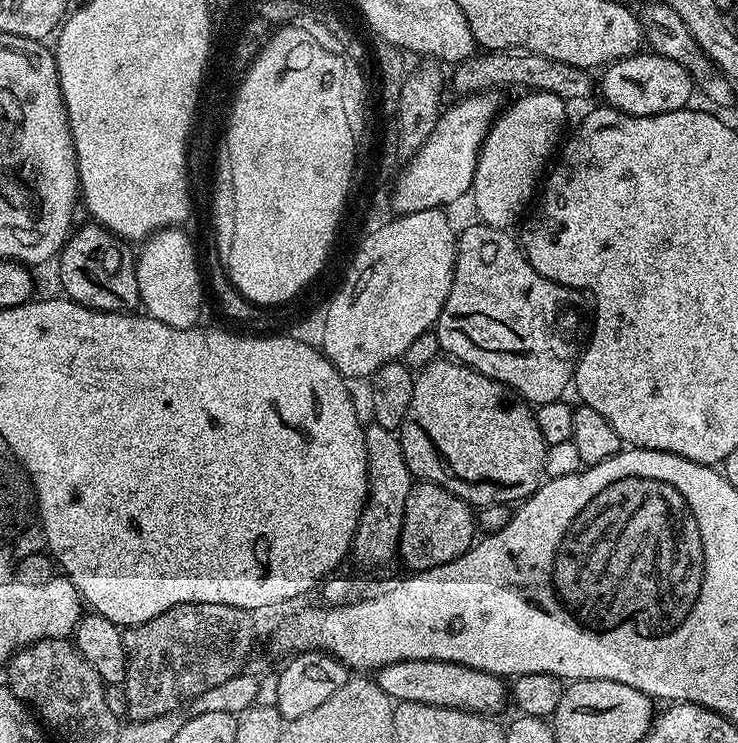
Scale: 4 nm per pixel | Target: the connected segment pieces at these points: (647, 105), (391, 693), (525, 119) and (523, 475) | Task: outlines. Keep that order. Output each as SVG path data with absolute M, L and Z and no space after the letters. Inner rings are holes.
M637 52L611 63L604 72L603 101L609 107L632 116L656 116L687 107L694 89L692 76L680 63L653 52Z
M441 660L394 662L375 669L374 679L377 686L393 702L418 702L426 706L460 708L464 712L477 714L496 714L492 712L502 711L504 703L507 705L510 700L509 685L501 677L454 662Z
M535 90L520 94L507 108L508 105L497 115L492 128L486 134L474 170L471 190L478 208L479 223L505 230L513 227L511 224L523 214L532 195L533 200L537 195L538 185L546 172L544 163L552 151L557 151L561 143L560 131L563 130L564 119L568 116L564 109L567 108L566 101L549 92Z
M437 358L434 363L419 369L414 377L413 397L410 400L409 408L406 410L405 420L402 421L398 429L402 454L406 458L413 477L429 484L442 486L447 492L453 492L455 496L462 498L467 504L473 505L477 509L485 508L491 504L512 506L517 502L527 500L529 496L535 494L546 476L544 470L546 445L542 438L542 430L538 430L536 413L525 401L521 400L511 388L500 383L500 381L494 378L486 378L486 374L475 372L468 365L461 364L451 358Z

